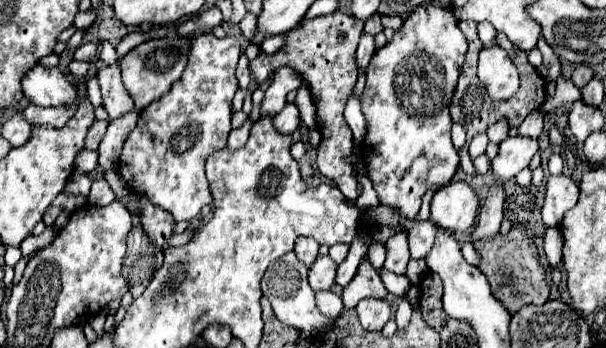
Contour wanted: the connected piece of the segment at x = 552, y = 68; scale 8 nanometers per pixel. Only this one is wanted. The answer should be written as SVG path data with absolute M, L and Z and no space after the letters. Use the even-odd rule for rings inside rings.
M539 38L537 48L541 50L541 54L543 54L543 64L547 66L547 80L555 82L555 80L561 76L561 62L559 62L559 58L555 56L555 52L551 50L551 46L549 46L543 38Z

